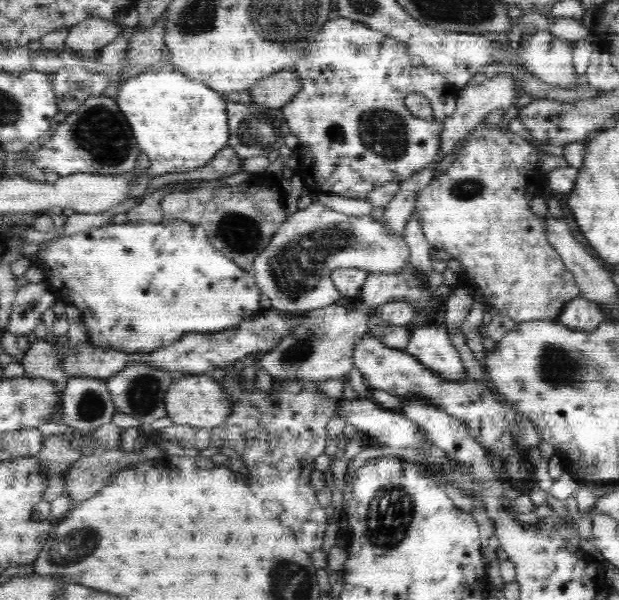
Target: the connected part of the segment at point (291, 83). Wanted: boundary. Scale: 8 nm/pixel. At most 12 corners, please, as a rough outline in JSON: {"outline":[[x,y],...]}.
{"outline":[[296,72],[261,78],[247,93],[254,104],[282,108],[301,86]]}

